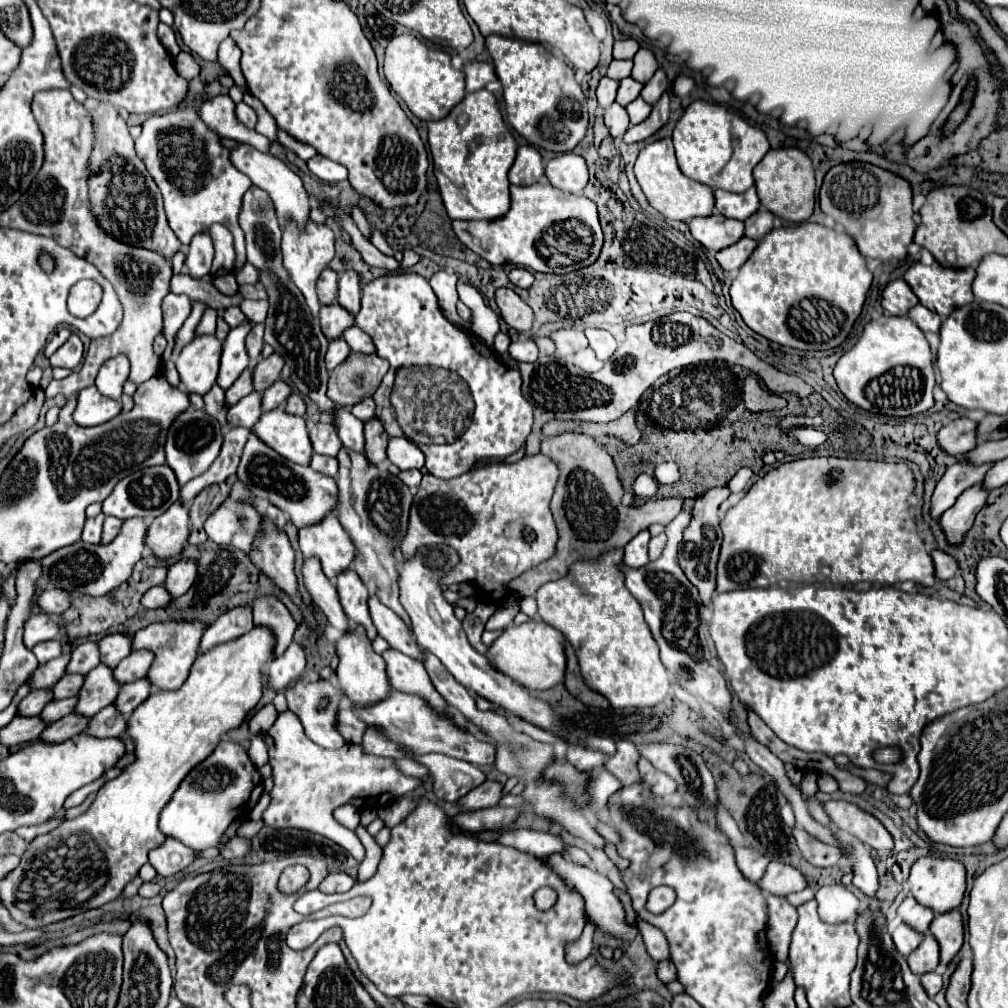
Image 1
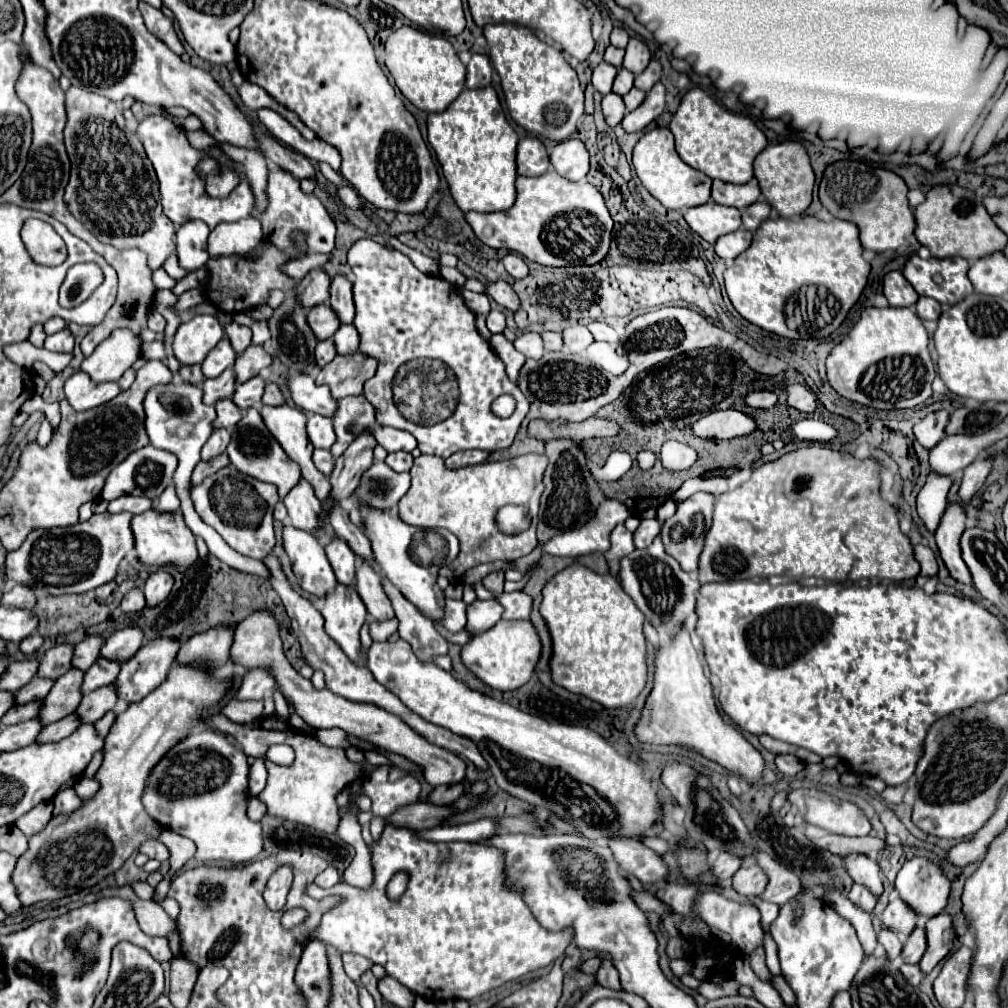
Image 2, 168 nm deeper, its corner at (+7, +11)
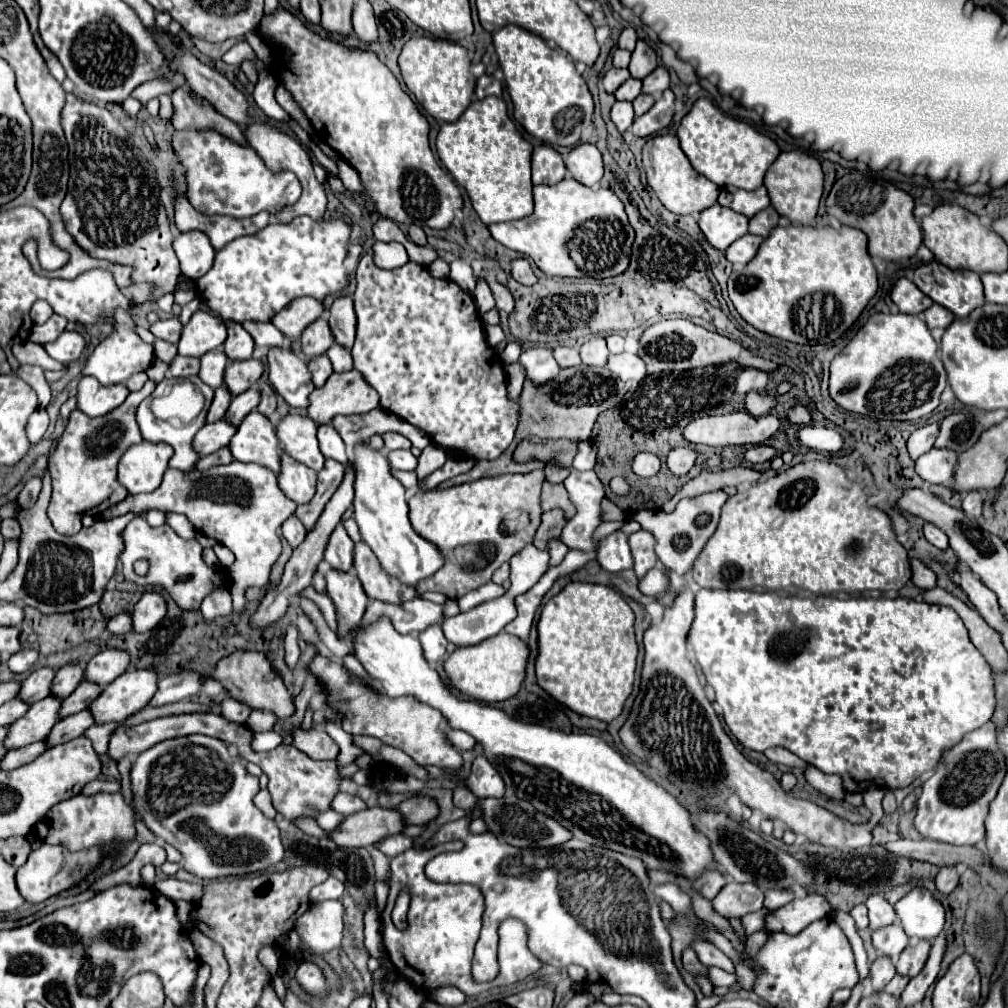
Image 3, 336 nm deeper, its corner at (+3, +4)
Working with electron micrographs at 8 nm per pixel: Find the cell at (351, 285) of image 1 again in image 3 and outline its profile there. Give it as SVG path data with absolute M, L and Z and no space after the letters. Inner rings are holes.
M348 295L338 297L332 303L328 315L330 315L328 325L334 335L334 341L346 349L352 349L354 337L356 337L356 313L354 313L352 299Z

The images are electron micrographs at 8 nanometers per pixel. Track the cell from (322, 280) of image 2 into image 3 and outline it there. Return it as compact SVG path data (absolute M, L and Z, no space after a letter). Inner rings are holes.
M300 297L294 299L292 303L288 303L274 319L272 323L282 331L282 335L298 349L300 343L300 335L302 331L314 323L320 315L324 313L324 307L320 301L312 299L312 297Z

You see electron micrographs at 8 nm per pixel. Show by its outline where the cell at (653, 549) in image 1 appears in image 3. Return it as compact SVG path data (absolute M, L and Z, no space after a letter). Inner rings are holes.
M640 529L628 537L634 557L634 573L638 579L642 579L654 565L656 565L656 553L654 553L654 537Z

